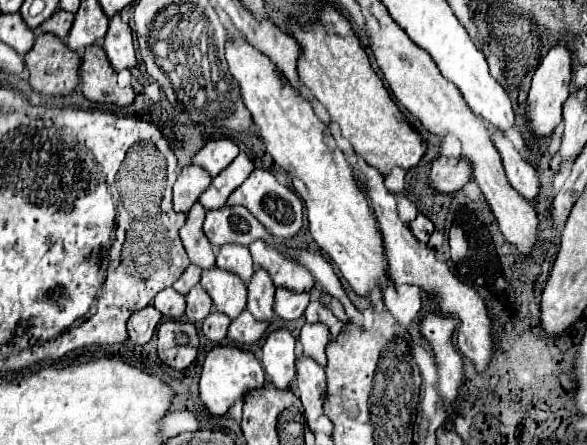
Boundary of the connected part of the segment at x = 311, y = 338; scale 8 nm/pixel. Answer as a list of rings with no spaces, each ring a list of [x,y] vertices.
[[[304,324],[300,332],[302,354],[316,360],[322,368],[326,368],[326,344],[330,342],[330,332],[324,324]]]

